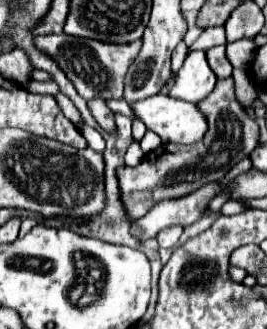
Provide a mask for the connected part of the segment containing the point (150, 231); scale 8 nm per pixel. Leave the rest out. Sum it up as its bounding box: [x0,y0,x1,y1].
[135,182,223,240]

